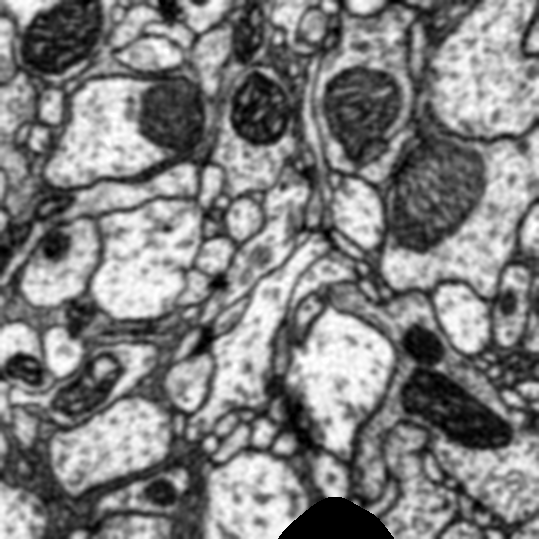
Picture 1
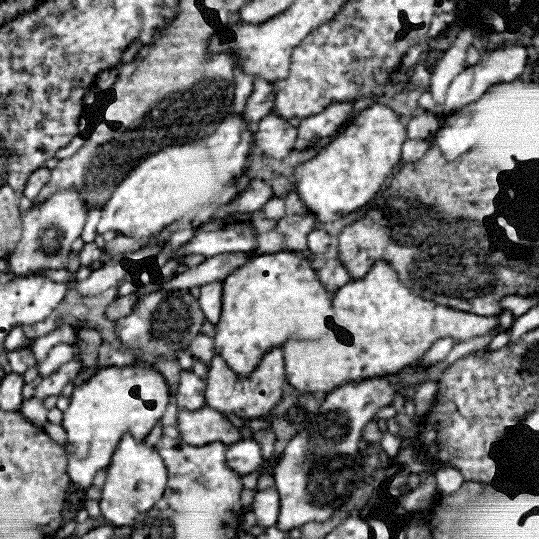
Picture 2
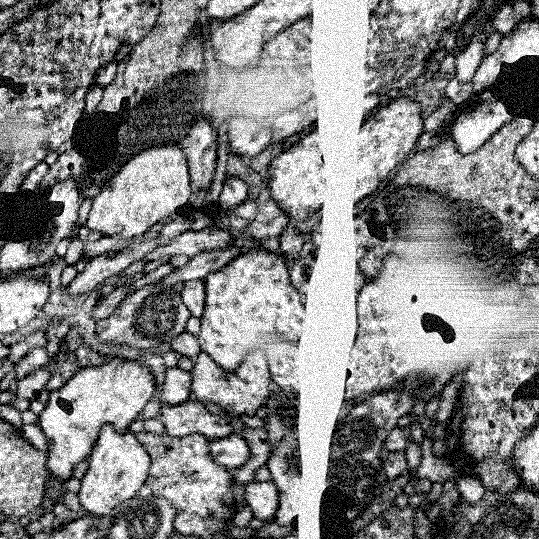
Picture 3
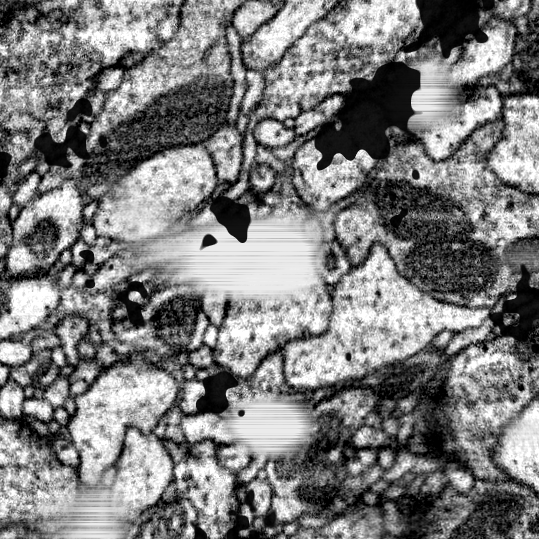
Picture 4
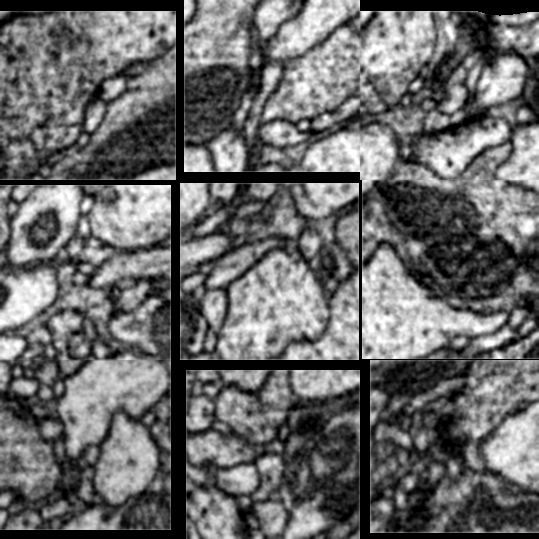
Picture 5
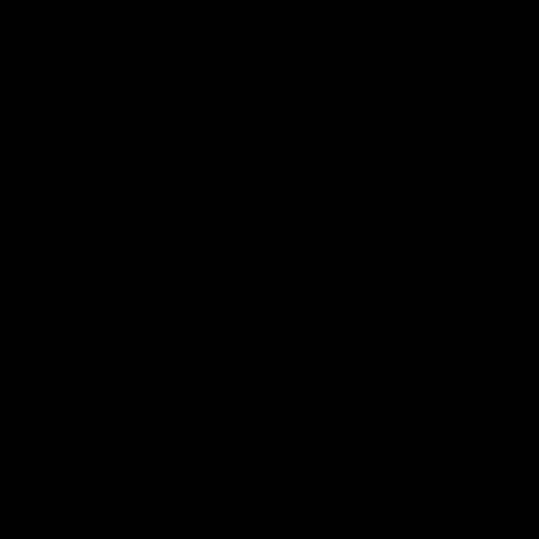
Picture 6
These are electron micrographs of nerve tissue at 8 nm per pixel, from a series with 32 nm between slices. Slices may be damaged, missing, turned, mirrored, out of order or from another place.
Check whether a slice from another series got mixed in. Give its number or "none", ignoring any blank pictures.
1

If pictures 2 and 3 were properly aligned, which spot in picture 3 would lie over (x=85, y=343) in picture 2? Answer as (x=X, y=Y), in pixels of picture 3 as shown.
(x=61, y=350)

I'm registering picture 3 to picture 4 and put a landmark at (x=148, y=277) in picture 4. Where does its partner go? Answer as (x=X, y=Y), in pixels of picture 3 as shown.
(x=132, y=274)

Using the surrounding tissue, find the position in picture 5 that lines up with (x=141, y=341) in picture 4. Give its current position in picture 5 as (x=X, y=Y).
(x=134, y=343)

